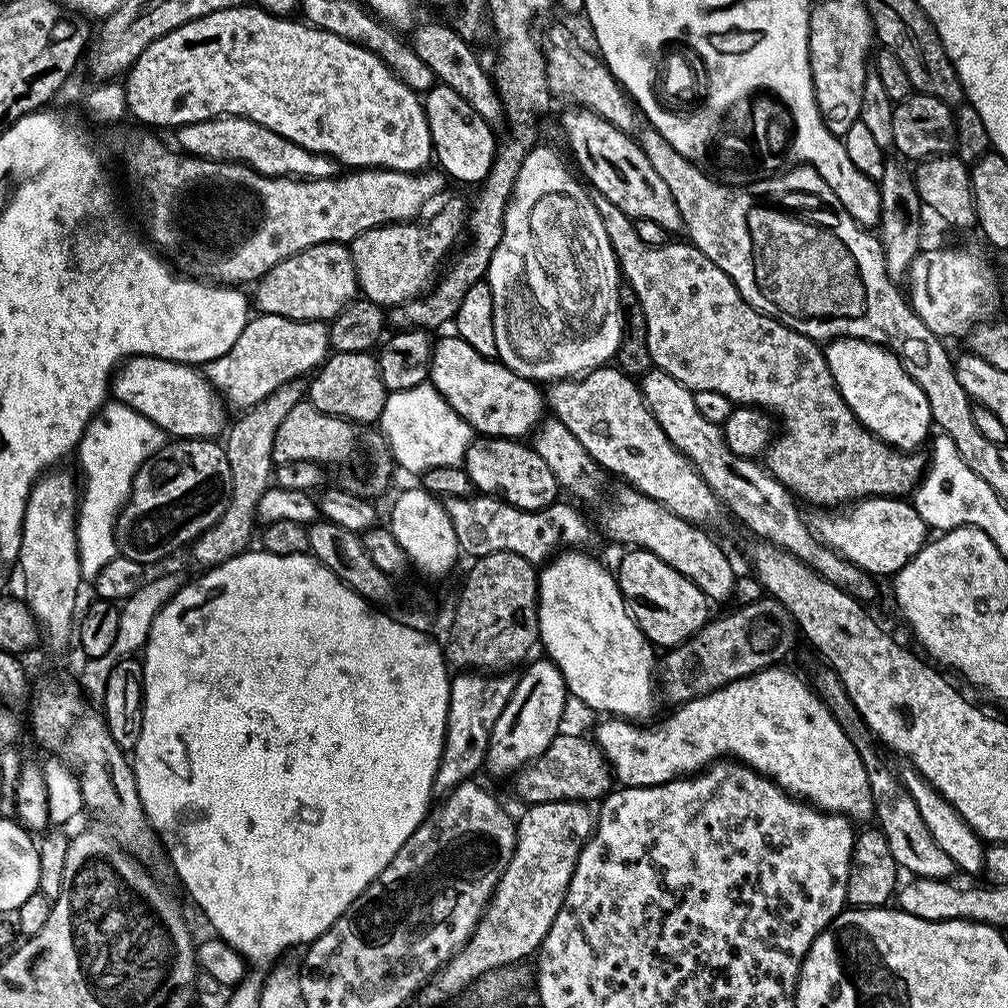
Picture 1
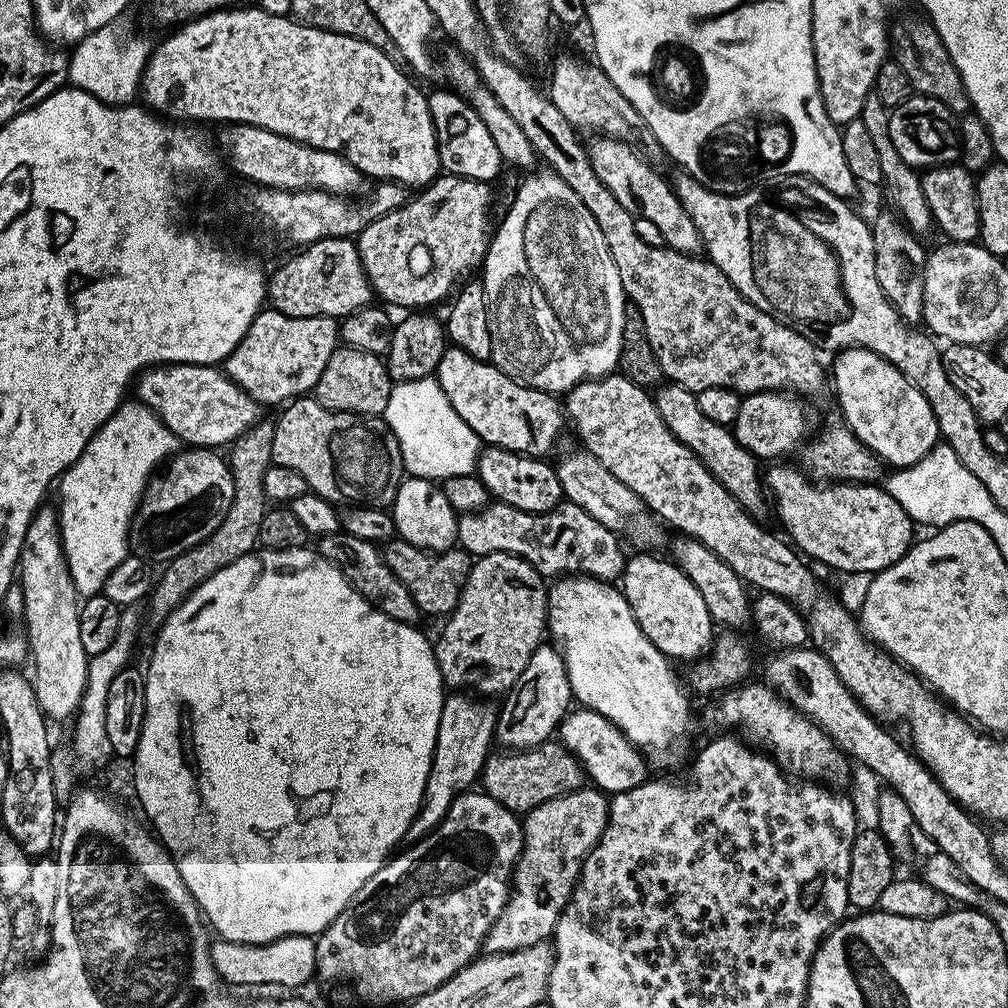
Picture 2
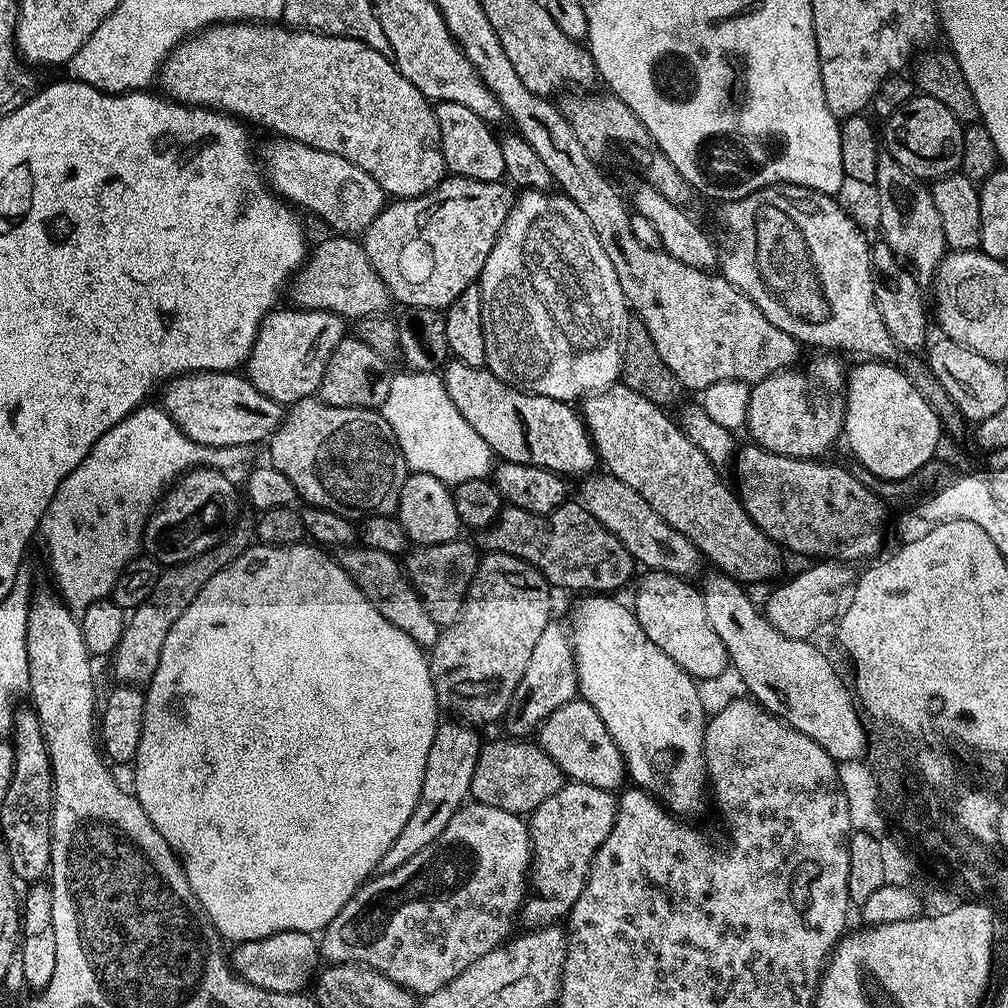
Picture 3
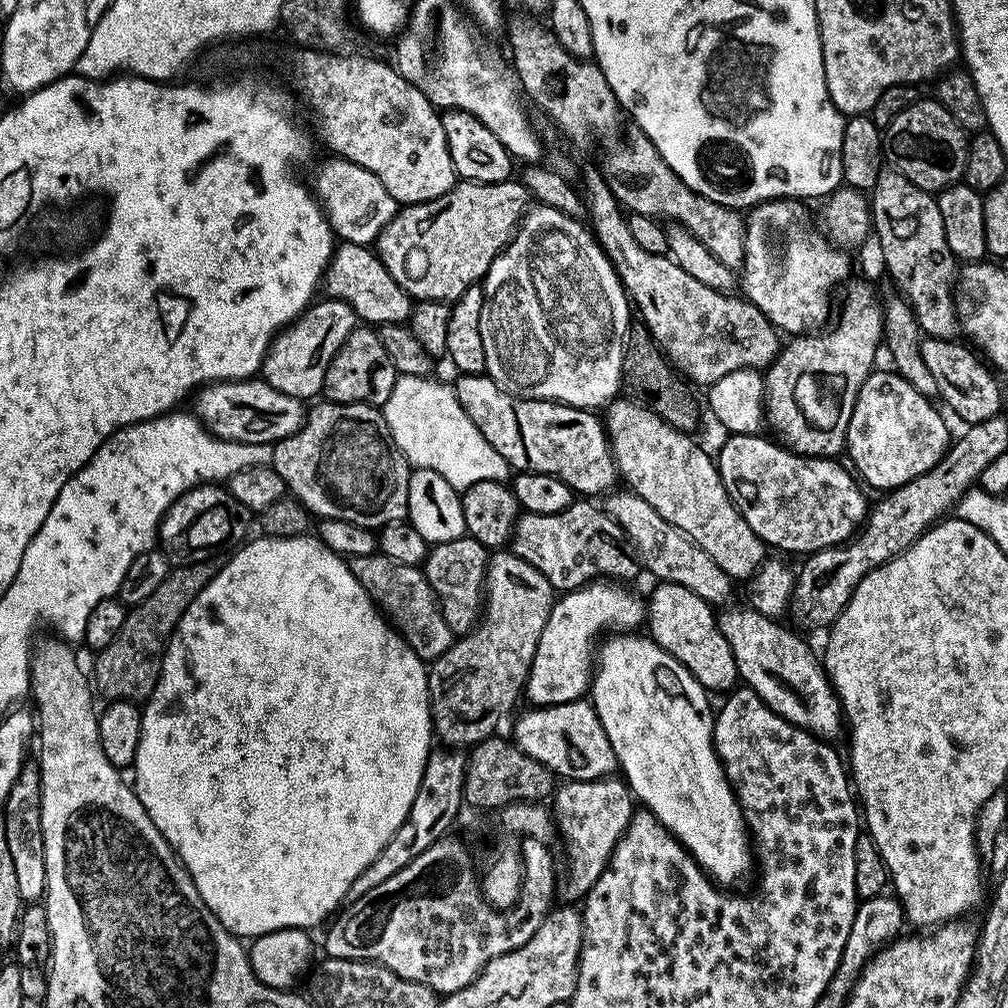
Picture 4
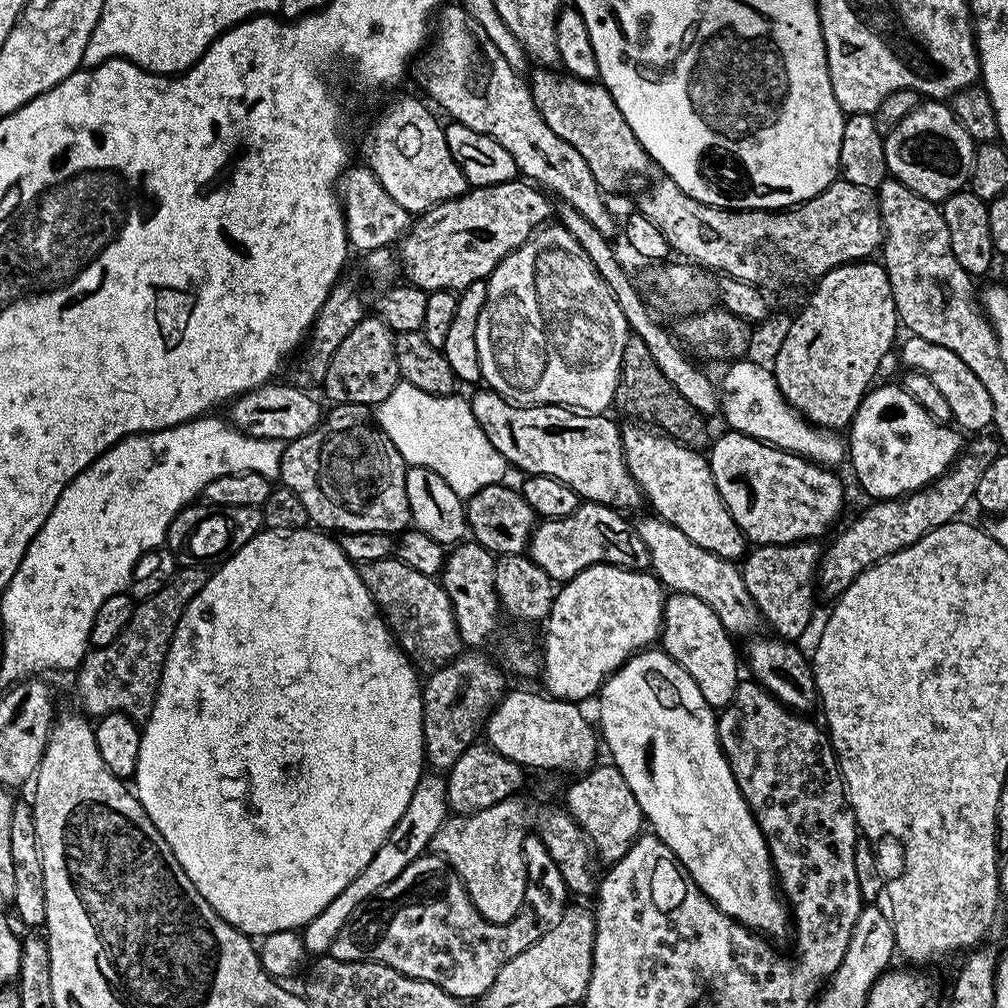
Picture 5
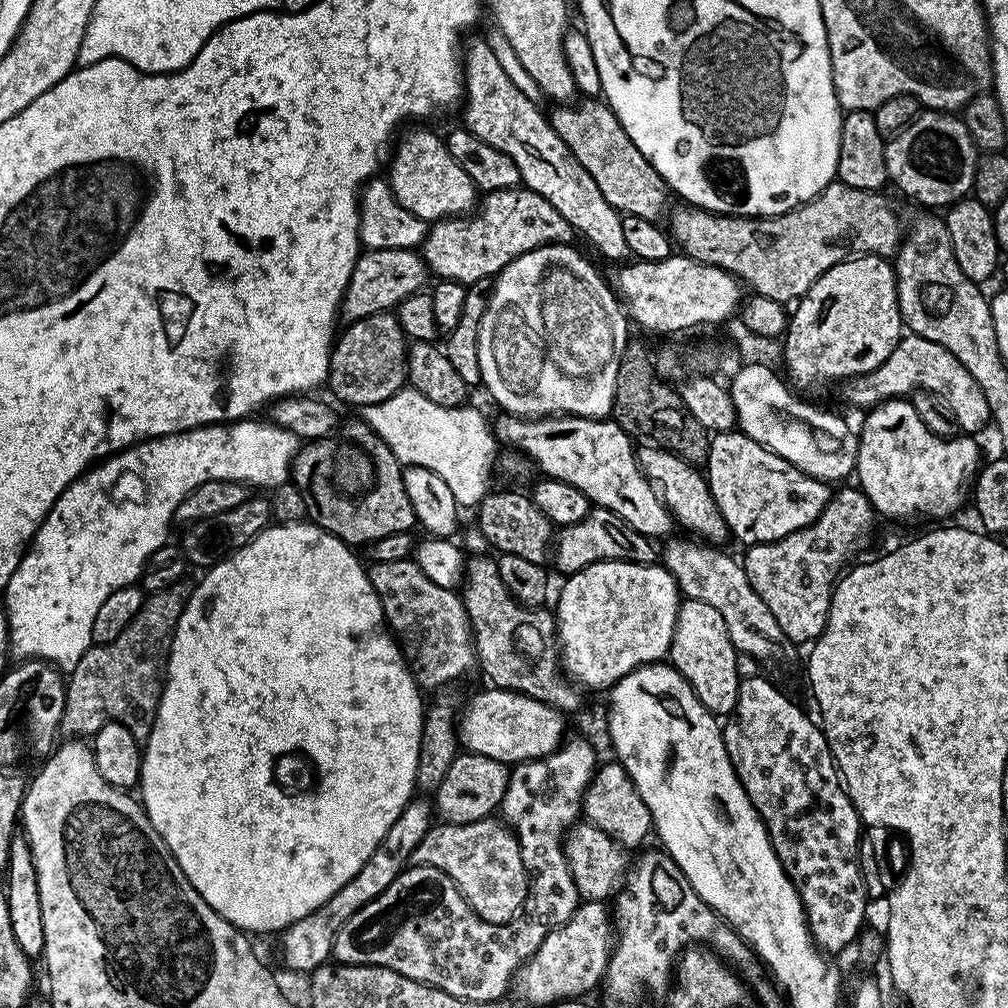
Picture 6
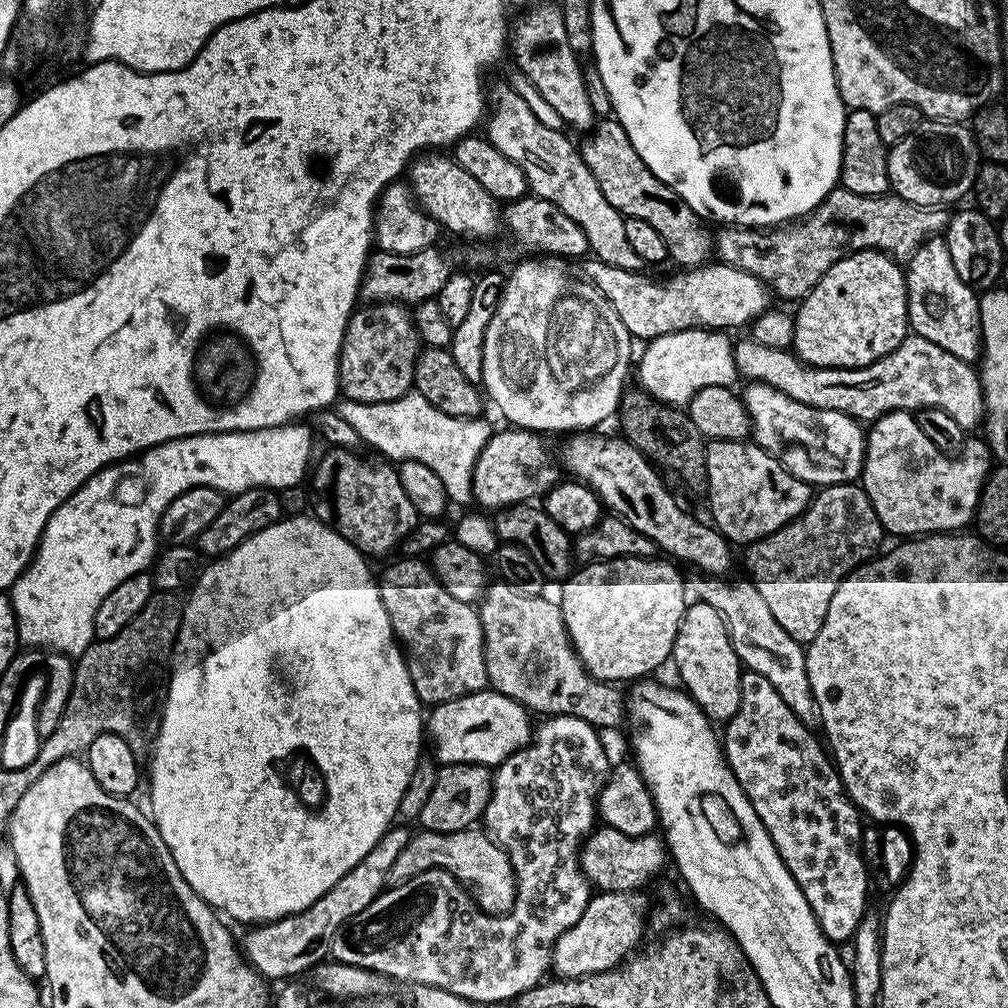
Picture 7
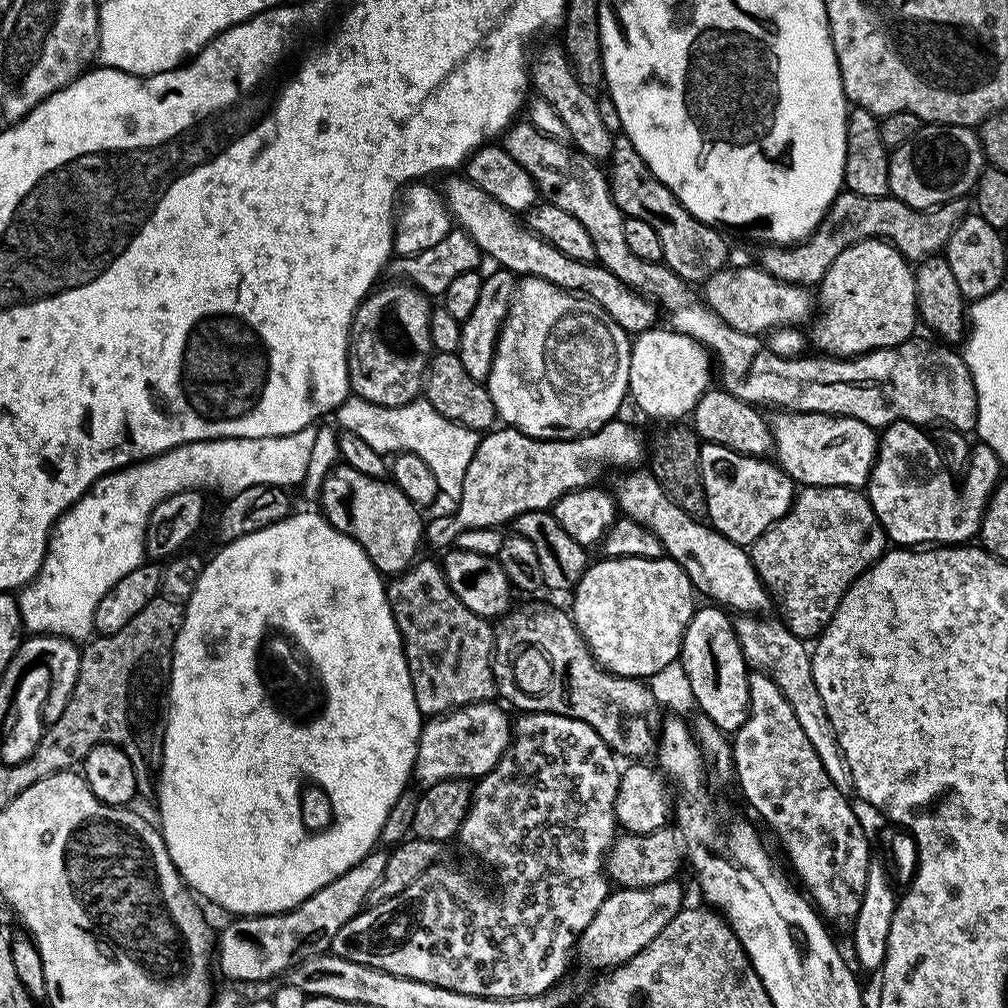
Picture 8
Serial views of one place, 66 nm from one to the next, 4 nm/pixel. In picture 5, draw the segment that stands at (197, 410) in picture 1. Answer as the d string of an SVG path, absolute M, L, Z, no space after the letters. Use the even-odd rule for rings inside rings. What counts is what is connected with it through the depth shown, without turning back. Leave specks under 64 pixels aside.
M269 382L249 392L243 392L235 400L231 401L232 427L240 432L245 432L254 438L270 438L271 440L297 440L302 434L310 434L319 426L322 419L322 408L311 396L311 391L297 386L295 383L280 384L281 382Z

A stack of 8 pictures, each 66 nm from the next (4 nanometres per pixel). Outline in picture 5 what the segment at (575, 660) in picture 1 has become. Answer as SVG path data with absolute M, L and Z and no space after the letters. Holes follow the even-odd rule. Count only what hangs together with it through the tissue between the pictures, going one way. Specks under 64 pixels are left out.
M641 650L633 654L617 672L609 675L599 690L600 724L598 723L598 732L603 743L604 740L608 743L608 752L612 755L610 757L611 763L622 774L622 778L626 778L626 786L630 786L630 790L634 790L634 798L638 802L640 813L650 828L652 824L651 831L663 844L670 846L670 850L674 850L674 854L682 862L682 866L690 874L690 878L694 878L694 882L700 887L702 894L706 894L706 898L710 898L714 902L714 906L718 906L730 918L746 925L753 932L763 934L768 938L780 936L787 928L789 931L790 912L774 883L772 855L768 852L760 825L753 818L748 803L742 798L742 794L738 790L738 782L734 782L734 774L730 770L728 759L724 757L724 752L720 748L720 739L716 733L717 713L706 702L706 698L702 698L702 690L698 690L698 682L694 682L694 678L690 678L690 674L686 674L686 670L682 670L682 666L678 666L678 662L674 662L674 658L670 658L663 650L652 651L656 650Z

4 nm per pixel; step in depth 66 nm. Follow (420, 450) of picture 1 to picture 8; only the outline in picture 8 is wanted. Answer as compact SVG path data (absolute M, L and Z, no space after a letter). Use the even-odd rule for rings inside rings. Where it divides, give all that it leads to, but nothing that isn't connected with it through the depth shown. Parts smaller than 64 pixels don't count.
M349 395L347 400L343 400L334 413L334 424L340 432L358 434L358 438L363 438L373 450L385 454L399 454L409 452L418 454L426 466L430 466L431 472L438 478L438 486L445 497L449 496L452 502L459 501L462 494L462 482L466 478L466 466L470 466L470 458L474 458L474 450L480 444L481 433L470 430L458 422L450 422L450 418L442 418L434 406L423 398L411 400L402 406L378 406L362 399L361 396Z

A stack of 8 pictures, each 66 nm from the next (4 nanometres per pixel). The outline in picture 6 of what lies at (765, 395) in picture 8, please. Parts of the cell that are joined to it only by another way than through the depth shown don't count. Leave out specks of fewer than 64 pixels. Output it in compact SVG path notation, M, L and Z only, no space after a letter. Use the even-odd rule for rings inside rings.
M487 39L472 40L469 44L467 41L462 52L462 67L464 69L463 127L473 132L482 142L486 142L486 146L494 146L494 150L506 154L506 158L510 158L510 162L518 166L523 187L542 194L542 198L546 198L546 202L550 202L550 206L554 206L554 210L558 210L558 214L562 214L562 218L570 222L573 233L580 235L581 232L606 259L623 261L629 255L629 251L622 238L621 213L617 212L614 206L610 206L606 198L602 198L602 190L598 190L594 178L586 174L586 170L580 165L578 158L574 158L566 142L558 138L558 134L552 129L551 119L545 113L544 116L540 113L541 107L530 102L530 98L526 98L526 94L522 94L522 90L518 90L518 86L510 82L510 77L506 75L506 70L502 70L494 50L490 50ZM911 334L901 335L898 346L874 370L870 370L861 376L849 376L847 380L839 381L840 396L848 404L857 404L861 410L874 408L883 400L895 400L897 398L911 397L913 392L933 392L934 395L940 396L950 410L954 410L954 418L958 422L960 432L964 434L980 434L984 427L989 427L992 411L986 402L986 394L978 382L938 342L930 342L921 336Z

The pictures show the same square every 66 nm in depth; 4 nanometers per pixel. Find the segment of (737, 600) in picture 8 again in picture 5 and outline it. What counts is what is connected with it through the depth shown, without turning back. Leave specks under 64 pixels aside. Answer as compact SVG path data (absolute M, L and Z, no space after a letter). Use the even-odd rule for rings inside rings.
M483 390L484 392L476 392L470 396L472 405L472 413L474 418L478 418L478 426L482 426L482 434L486 434L486 438L490 438L490 446L494 446L494 450L498 450L498 454L502 454L502 458L508 461L513 469L521 468L524 474L528 476L553 476L558 478L558 482L566 482L566 486L570 486L580 495L581 501L591 502L593 504L608 504L617 510L628 510L624 508L636 508L642 504L642 493L638 485L634 482L634 478L630 474L630 470L624 461L624 451L622 450L622 438L620 437L622 428L618 423L615 424L608 414L589 414L581 412L574 408L565 408L563 404L513 404L511 400L504 399L498 393L491 390Z

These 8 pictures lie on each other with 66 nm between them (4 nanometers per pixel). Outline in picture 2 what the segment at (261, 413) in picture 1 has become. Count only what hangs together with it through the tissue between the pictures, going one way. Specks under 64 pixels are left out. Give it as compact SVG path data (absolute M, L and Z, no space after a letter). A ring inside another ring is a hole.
M261 419L259 424L243 432L237 440L233 440L230 447L227 449L226 459L228 467L232 469L232 477L234 478L234 502L230 502L230 510L226 510L226 518L222 518L222 526L218 526L218 530L214 530L214 534L210 534L210 538L198 542L198 546L186 550L186 554L178 554L178 558L167 561L167 563L163 565L164 573L162 573L161 576L159 573L159 575L155 577L151 593L146 600L146 605L148 604L148 614L146 610L146 616L147 619L149 616L149 618L153 620L153 625L159 626L163 624L164 619L166 619L195 588L202 586L202 582L206 582L206 578L218 574L218 570L230 566L230 562L238 562L238 558L247 556L250 552L257 551L260 543L260 531L262 530L262 518L266 511L262 478L266 474L268 467L273 464L272 447L274 446L275 429L276 425L271 419Z

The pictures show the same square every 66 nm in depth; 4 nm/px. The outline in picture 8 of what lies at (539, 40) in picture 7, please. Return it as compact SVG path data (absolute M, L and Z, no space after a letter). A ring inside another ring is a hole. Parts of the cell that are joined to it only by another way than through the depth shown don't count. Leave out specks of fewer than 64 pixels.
M563 43L548 44L534 52L530 60L530 84L535 95L550 102L550 106L554 106L554 111L558 113L558 118L562 118L571 147L597 162L607 161L611 157L614 133L606 130L606 125L598 115L596 96L584 88L582 82L578 82L572 64L564 52Z

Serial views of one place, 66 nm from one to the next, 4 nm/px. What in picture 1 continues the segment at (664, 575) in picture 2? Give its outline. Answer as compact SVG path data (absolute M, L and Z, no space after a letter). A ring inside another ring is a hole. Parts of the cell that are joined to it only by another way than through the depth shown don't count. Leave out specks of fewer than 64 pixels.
M644 548L628 550L620 560L620 569L615 569L614 575L628 611L636 620L636 625L642 630L646 639L653 645L667 650L686 642L697 630L708 623L710 601L702 590L690 578L678 574L674 566L666 566L662 558Z

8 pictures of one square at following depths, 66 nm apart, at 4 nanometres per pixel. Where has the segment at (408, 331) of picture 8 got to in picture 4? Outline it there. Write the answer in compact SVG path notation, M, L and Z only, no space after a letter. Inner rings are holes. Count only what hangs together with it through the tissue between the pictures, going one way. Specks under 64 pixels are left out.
M357 326L352 333L338 346L330 366L326 370L323 395L334 404L375 404L383 406L394 390L398 373L390 354L382 346L379 331L372 326Z

